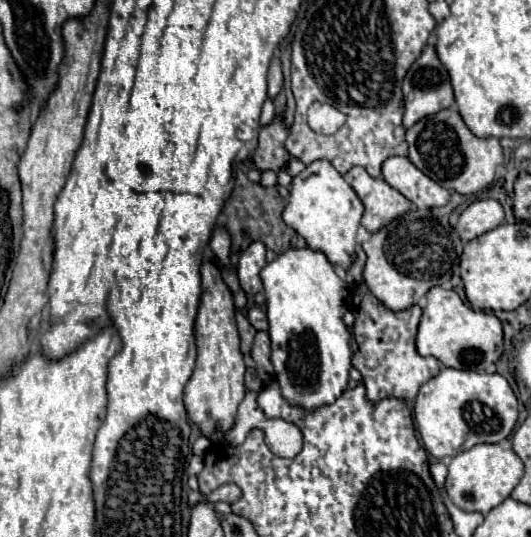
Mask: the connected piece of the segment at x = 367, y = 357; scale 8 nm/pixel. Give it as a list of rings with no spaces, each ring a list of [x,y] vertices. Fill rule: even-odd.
[[[357,285],[351,297],[351,313],[355,315],[353,337],[359,347],[357,357],[353,357],[353,365],[357,365],[363,375],[367,399],[371,403],[377,403],[385,397],[405,401],[415,399],[419,387],[441,371],[441,363],[435,357],[421,357],[415,349],[421,307],[413,305],[405,311],[389,311],[365,285]]]

